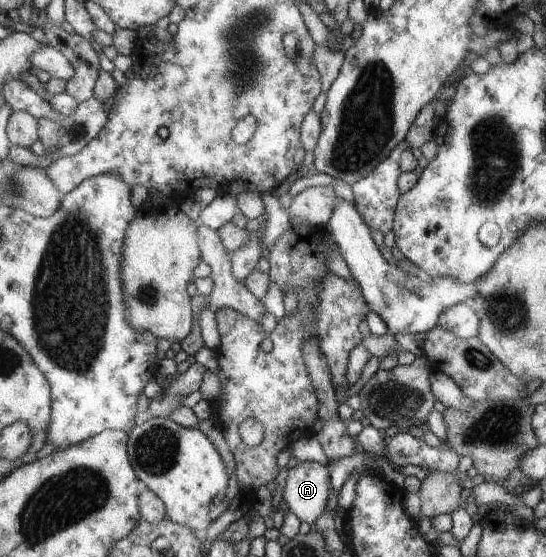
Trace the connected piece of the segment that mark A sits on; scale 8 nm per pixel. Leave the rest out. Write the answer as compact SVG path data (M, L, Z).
M303 461L288 471L282 500L302 522L311 525L326 510L331 496L329 470L316 461Z

